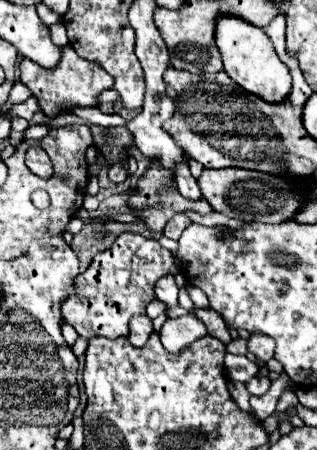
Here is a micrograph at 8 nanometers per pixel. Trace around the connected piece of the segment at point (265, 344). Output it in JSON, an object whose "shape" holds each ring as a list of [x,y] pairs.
{"shape":[[[251,332],[249,340],[247,340],[247,348],[249,352],[253,352],[259,360],[269,360],[273,358],[273,350],[275,350],[275,340],[273,338],[267,338],[265,334],[259,334],[259,332]]]}

